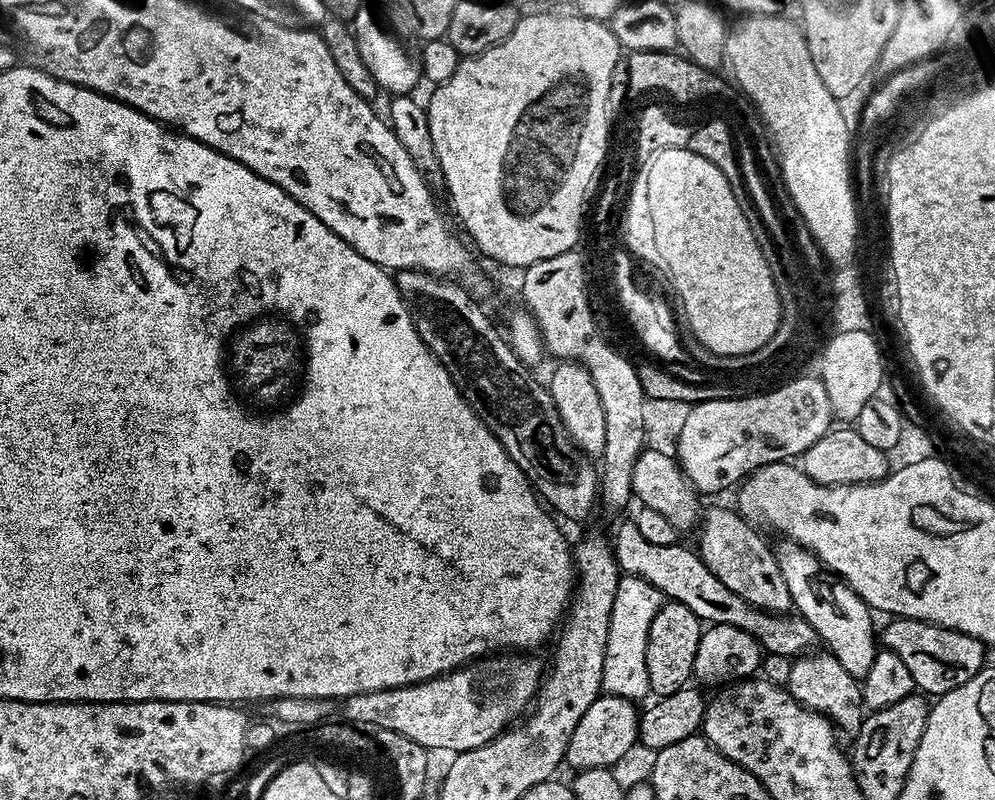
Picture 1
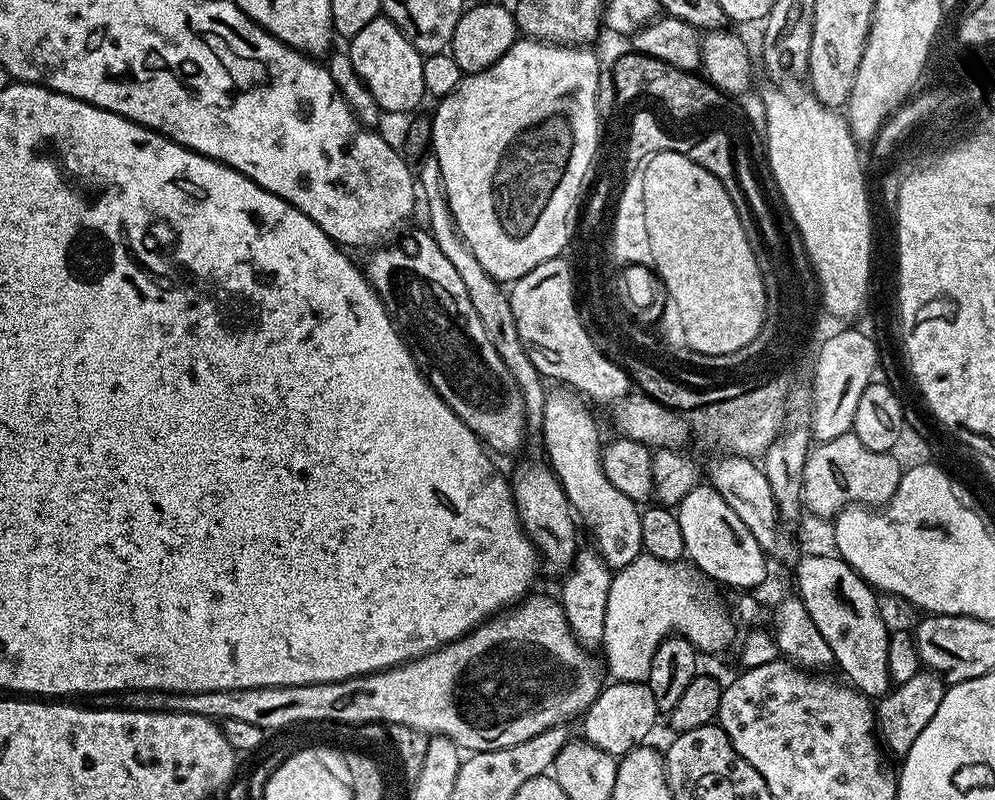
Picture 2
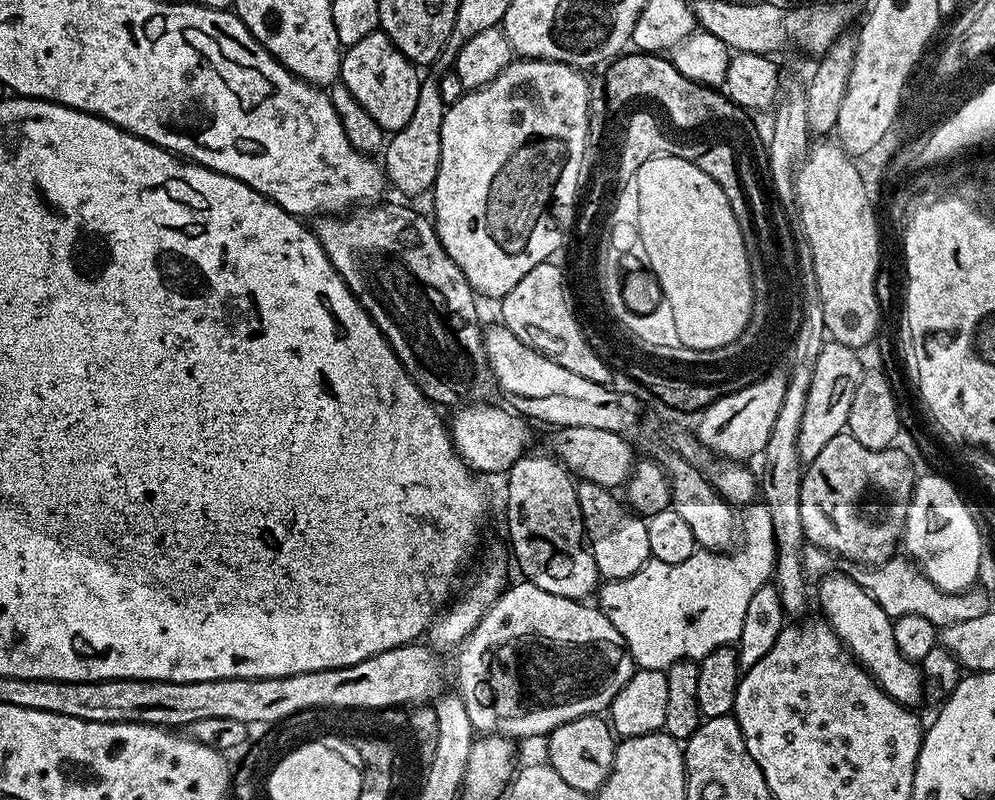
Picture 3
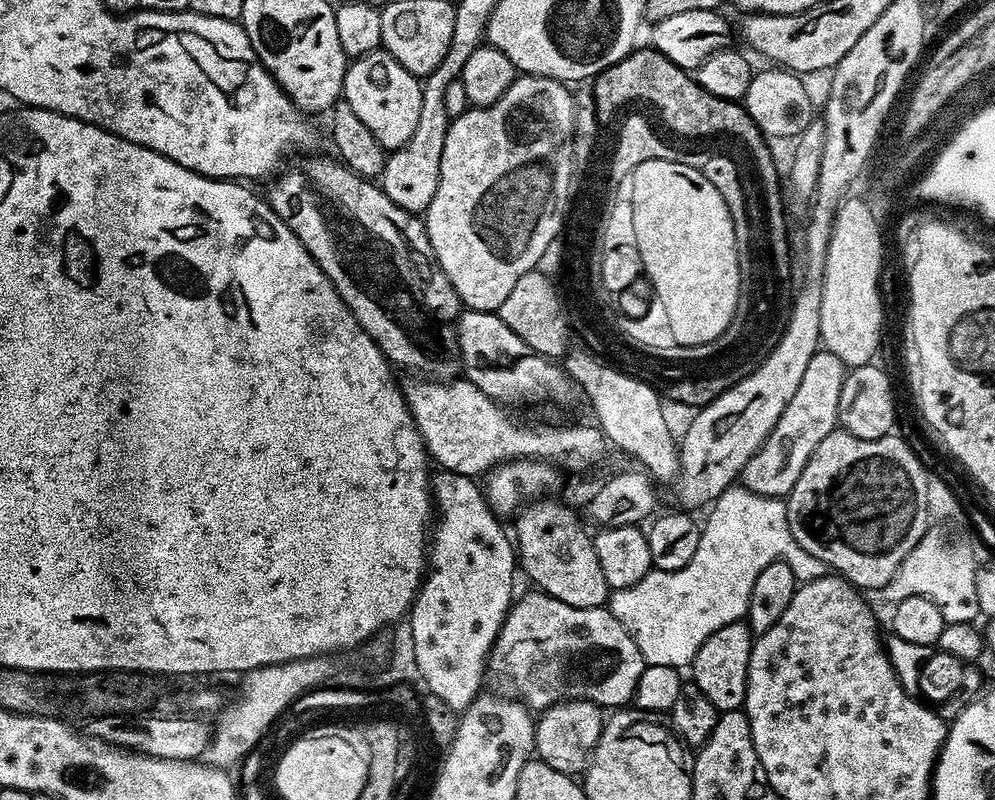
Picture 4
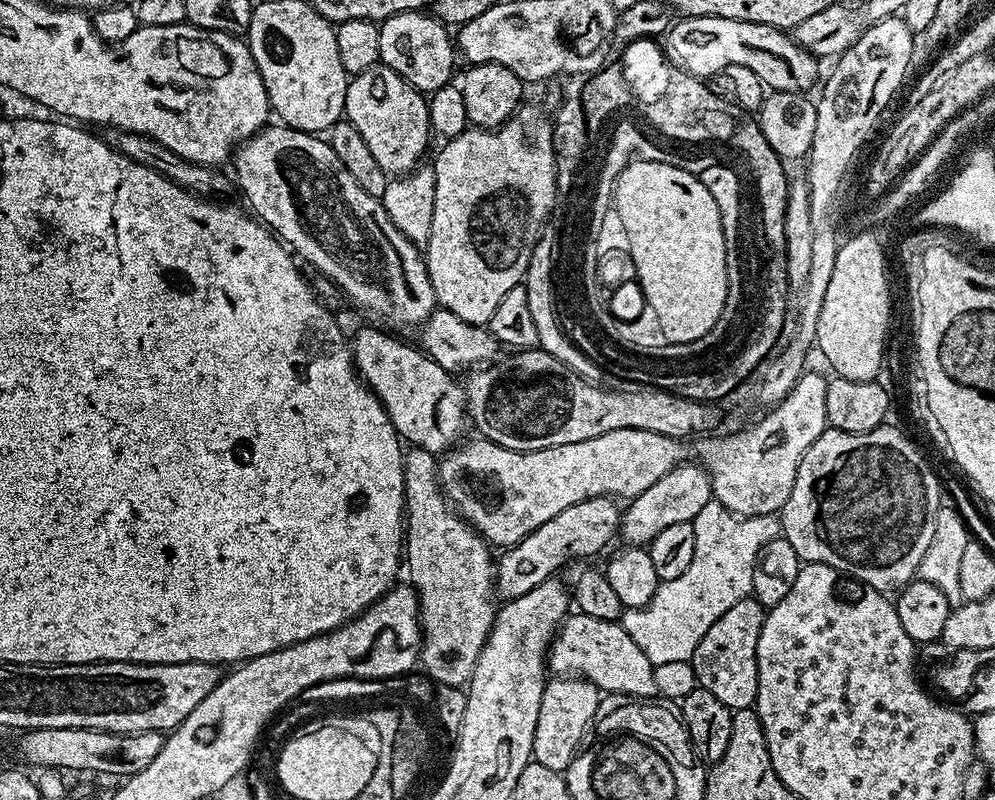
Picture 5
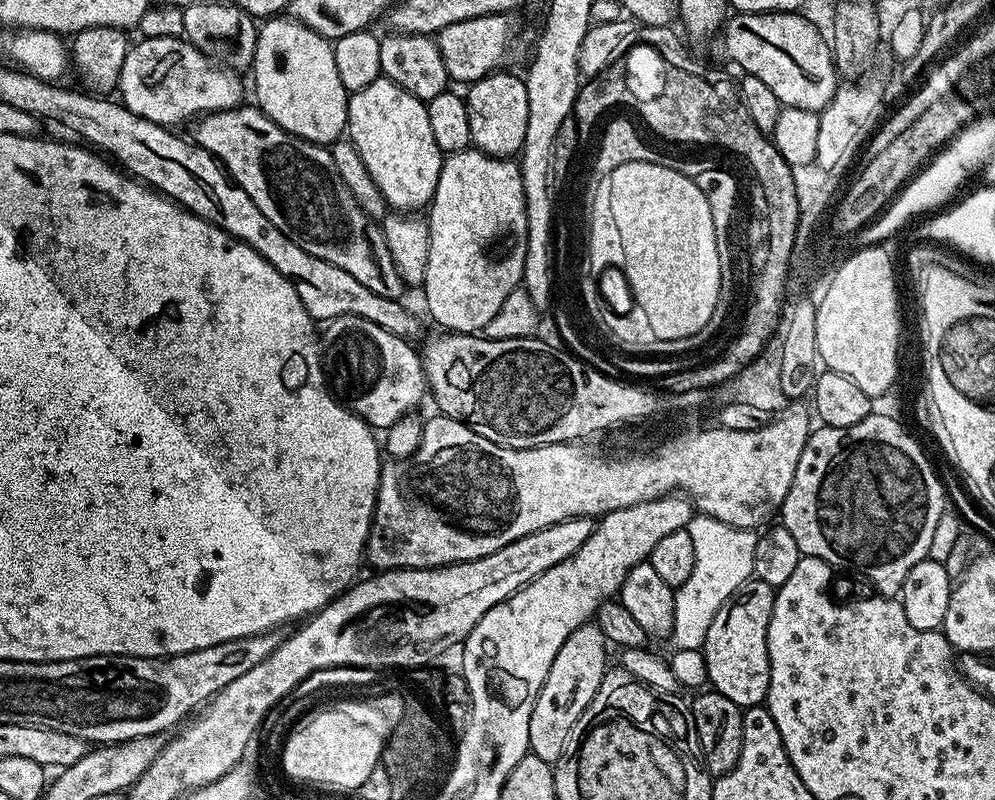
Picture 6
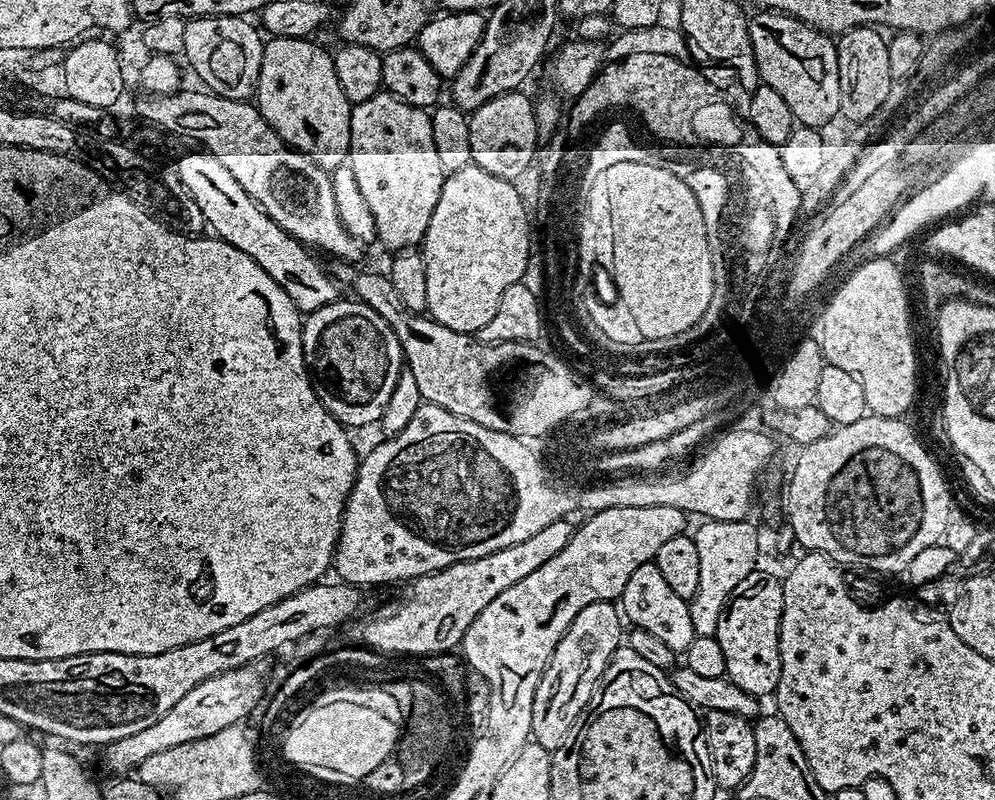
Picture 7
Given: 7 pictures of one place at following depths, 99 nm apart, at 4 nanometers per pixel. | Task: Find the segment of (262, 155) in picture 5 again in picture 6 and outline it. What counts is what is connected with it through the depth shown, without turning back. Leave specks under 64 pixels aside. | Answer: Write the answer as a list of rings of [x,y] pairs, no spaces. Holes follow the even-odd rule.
[[[241,106],[227,108],[221,112],[209,112],[195,121],[195,143],[206,149],[211,156],[215,156],[224,166],[224,171],[232,177],[234,183],[286,234],[286,238],[294,238],[302,250],[314,254],[314,258],[326,258],[326,262],[334,262],[346,274],[358,278],[362,286],[374,290],[374,294],[382,294],[391,300],[400,300],[406,285],[398,270],[394,266],[394,258],[390,254],[390,246],[386,246],[386,238],[383,234],[371,236],[368,233],[370,221],[368,215],[354,202],[346,182],[338,178],[338,169],[334,166],[334,158],[331,151],[323,144],[315,144],[309,140],[298,138],[282,126],[278,126],[266,113],[261,112],[259,107]]]

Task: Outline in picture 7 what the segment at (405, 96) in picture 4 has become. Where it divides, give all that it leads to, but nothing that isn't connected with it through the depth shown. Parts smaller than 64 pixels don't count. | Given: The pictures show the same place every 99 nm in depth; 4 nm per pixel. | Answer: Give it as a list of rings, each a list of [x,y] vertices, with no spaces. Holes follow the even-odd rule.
[[[378,91],[374,98],[352,105],[350,114],[350,146],[347,163],[352,165],[358,190],[374,213],[374,226],[379,243],[392,250],[412,250],[423,241],[430,226],[430,214],[438,206],[438,194],[442,194],[445,172],[442,162],[438,162],[438,150],[434,150],[432,137],[432,117],[423,108],[415,108],[386,91]]]

